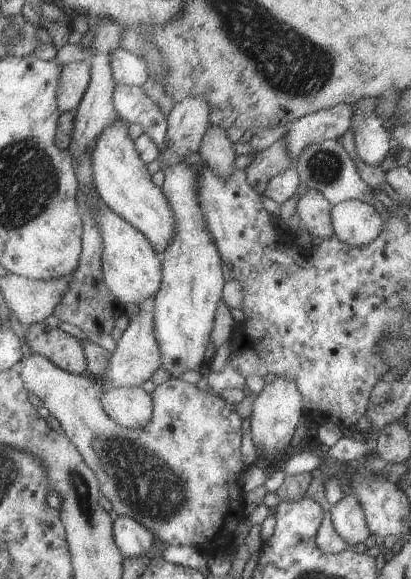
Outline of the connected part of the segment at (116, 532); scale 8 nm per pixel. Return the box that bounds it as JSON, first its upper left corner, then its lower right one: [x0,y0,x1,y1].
[112,515,154,558]

